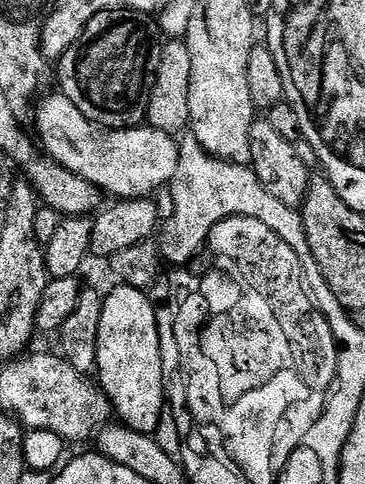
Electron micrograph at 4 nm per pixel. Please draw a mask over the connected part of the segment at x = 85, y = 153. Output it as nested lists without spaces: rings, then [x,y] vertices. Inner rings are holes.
[[[60,91],[54,93],[54,97],[47,98],[37,109],[37,129],[41,132],[42,141],[40,144],[53,160],[75,175],[87,179],[106,194],[114,193],[114,198],[117,199],[145,199],[153,195],[149,193],[155,192],[160,185],[162,188],[172,181],[174,167],[179,163],[181,154],[178,142],[172,136],[152,127],[118,129],[113,137],[109,137],[109,133],[97,133],[97,129],[89,129],[89,125],[85,125],[83,111],[79,111],[71,99],[67,99]]]

